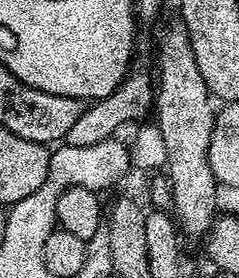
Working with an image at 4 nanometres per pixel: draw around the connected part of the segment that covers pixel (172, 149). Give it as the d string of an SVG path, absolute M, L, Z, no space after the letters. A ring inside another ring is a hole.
M179 18L165 28L165 49L161 52L161 84L159 80L159 99L155 104L155 123L165 147L165 168L169 172L169 180L173 183L173 210L180 227L185 228L193 236L204 237L214 220L219 215L217 206L217 190L219 183L213 176L208 164L208 148L214 126L215 107L203 82L203 74L199 74L199 66L195 66L195 50L191 50L191 38L185 29L185 23Z

